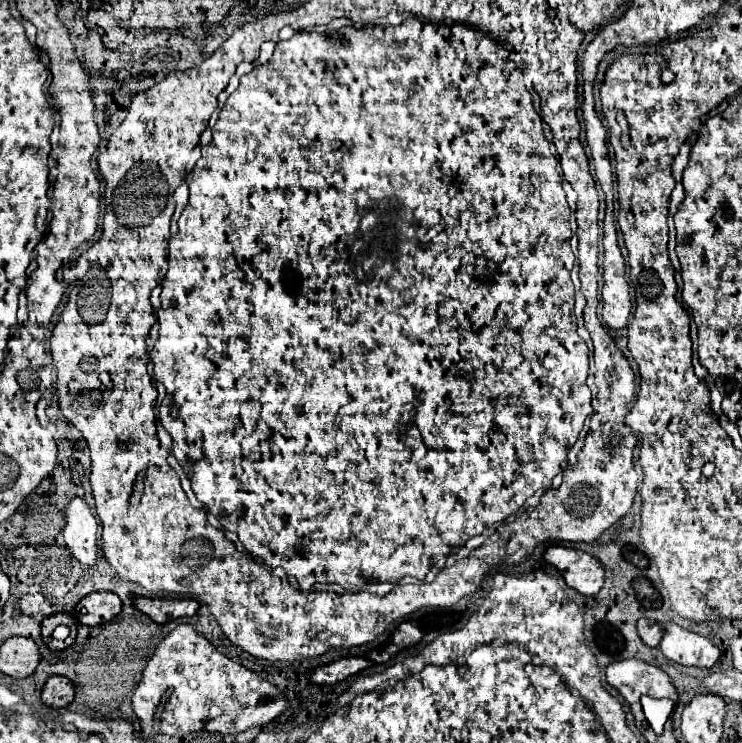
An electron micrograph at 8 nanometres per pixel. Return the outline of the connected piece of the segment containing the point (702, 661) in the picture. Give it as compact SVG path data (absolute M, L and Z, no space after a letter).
M661 623L663 625L663 637L659 641L659 651L679 663L679 665L695 665L703 669L711 669L721 651L705 637L691 633L675 623Z

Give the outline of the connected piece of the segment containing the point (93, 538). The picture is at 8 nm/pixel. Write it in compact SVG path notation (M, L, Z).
M73 497L67 507L65 507L65 529L63 529L63 537L65 537L65 545L75 551L73 555L81 561L81 563L95 563L99 557L99 543L97 543L97 529L99 523L93 515L93 511L85 503L81 497Z

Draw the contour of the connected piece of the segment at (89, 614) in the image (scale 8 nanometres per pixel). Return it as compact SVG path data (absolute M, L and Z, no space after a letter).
M97 591L79 601L73 615L81 625L97 627L111 621L119 611L121 611L121 599L115 593Z

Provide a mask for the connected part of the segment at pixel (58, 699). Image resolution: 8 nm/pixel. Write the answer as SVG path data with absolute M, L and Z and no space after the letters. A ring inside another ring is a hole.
M49 677L41 691L41 701L53 709L67 707L73 701L73 683L67 677Z

